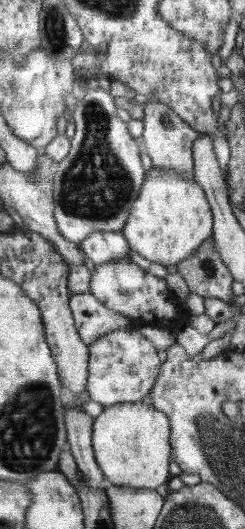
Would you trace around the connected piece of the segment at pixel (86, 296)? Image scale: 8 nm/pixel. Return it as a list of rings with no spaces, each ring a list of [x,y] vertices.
[[[90,291],[69,298],[69,306],[76,321],[77,331],[90,347],[99,337],[117,330],[129,328],[131,318],[109,309]]]

